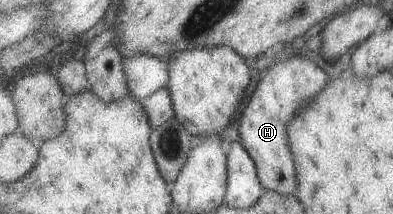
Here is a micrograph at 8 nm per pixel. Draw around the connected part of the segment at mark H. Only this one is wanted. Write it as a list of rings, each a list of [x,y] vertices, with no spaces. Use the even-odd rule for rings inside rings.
[[[294,56],[285,61],[262,64],[262,78],[252,93],[250,102],[238,117],[239,134],[247,151],[255,160],[259,179],[266,190],[299,198],[299,179],[295,167],[295,156],[289,143],[289,123],[304,106],[317,103],[318,92],[328,84],[328,74],[312,60]]]

